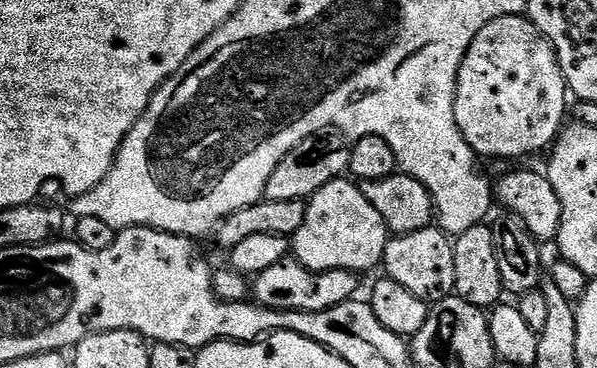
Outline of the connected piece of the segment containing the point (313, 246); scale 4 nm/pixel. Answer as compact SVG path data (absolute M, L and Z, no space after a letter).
M347 177L335 178L326 188L313 194L306 202L306 220L302 220L302 228L292 235L290 250L303 266L311 270L355 270L365 272L381 265L386 252L386 244L390 237L388 225L378 216L378 208L366 200L363 189L355 181Z

